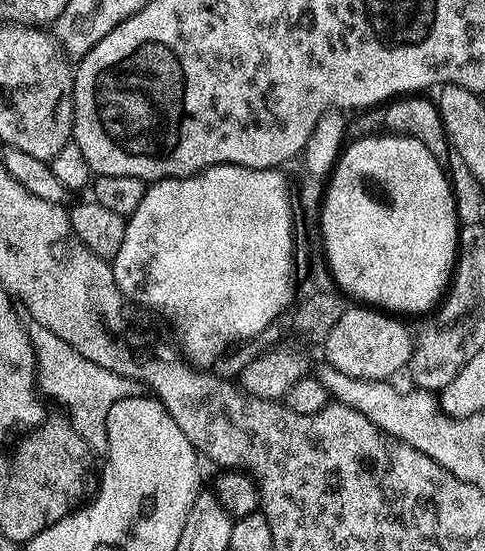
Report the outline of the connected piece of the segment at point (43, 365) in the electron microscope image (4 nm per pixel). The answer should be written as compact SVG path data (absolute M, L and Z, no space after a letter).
M22 316L21 326L25 328L33 344L40 392L50 402L52 402L51 400L58 401L66 409L64 412L67 414L73 430L90 446L104 446L105 422L101 419L101 370L103 367L91 363L91 359L83 359L83 355L79 355L79 351L75 351L75 347L63 343L63 339L59 339L59 335L47 331L47 327L34 321L32 317Z

